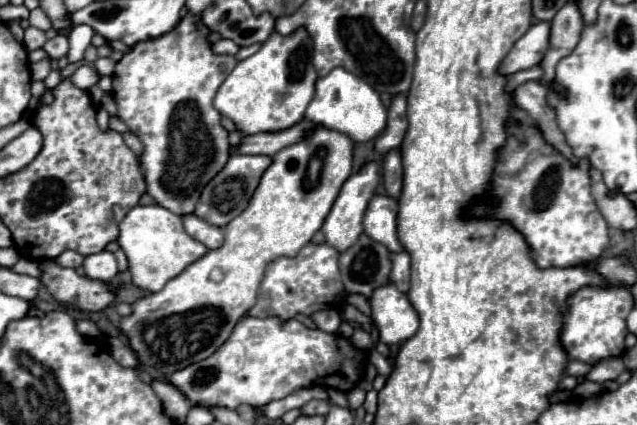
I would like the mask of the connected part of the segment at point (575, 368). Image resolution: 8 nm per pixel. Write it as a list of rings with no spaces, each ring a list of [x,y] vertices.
[[[570,361],[566,375],[574,375],[574,377],[584,377],[588,371],[592,369],[590,363],[578,363],[578,361]]]

